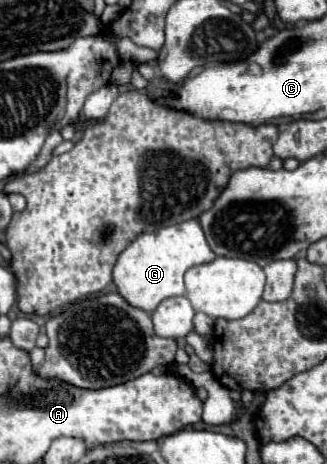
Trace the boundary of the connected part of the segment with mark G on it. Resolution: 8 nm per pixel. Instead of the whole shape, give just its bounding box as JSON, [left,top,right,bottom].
[113,218,215,312]

